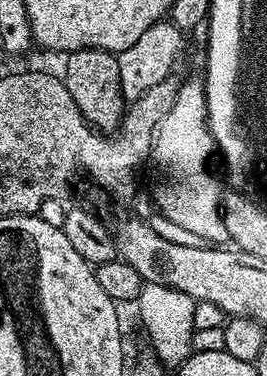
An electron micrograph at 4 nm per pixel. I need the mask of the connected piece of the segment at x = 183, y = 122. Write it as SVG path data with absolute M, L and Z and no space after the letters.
M184 79L178 89L178 97L170 113L156 130L154 164L160 170L161 183L156 187L156 203L169 224L180 225L183 229L203 232L211 223L219 224L222 219L218 208L222 203L222 190L214 172L208 168L212 151L217 144L212 138L208 125L207 97L204 92L205 80Z

